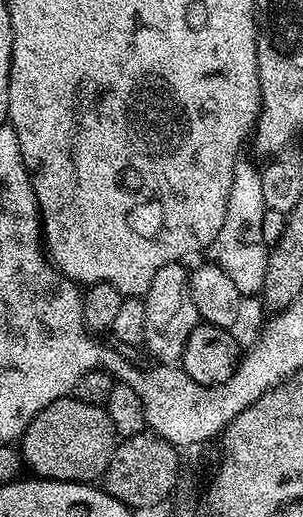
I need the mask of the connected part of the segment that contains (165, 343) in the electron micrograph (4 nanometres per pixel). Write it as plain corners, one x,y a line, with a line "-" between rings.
173,262
160,272
150,282
146,289
144,301
146,303
146,319
144,328
146,329
145,349
150,349
153,361
158,364
178,364
181,363
182,353
188,344
188,336
198,325
198,309
190,298
190,287
188,285
188,270
182,262

